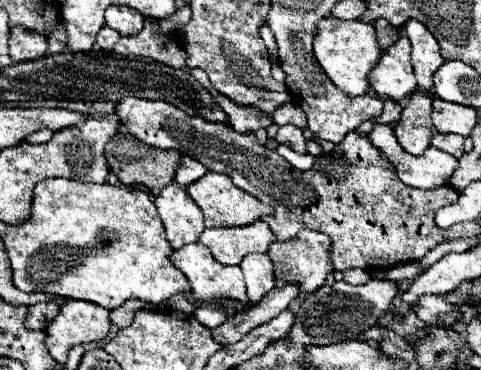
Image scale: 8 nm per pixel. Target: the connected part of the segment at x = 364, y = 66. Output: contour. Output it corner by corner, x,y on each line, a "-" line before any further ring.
324,17
318,23
318,37
314,39
314,55
332,83
348,97
360,97
370,91
368,73
382,57
382,47
372,23
364,21
340,21
336,17

